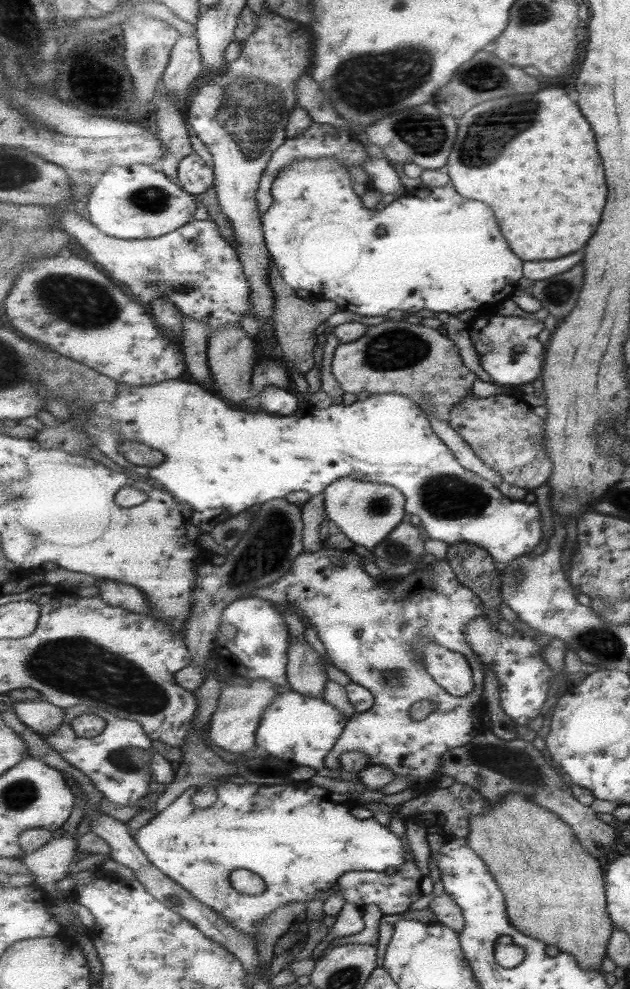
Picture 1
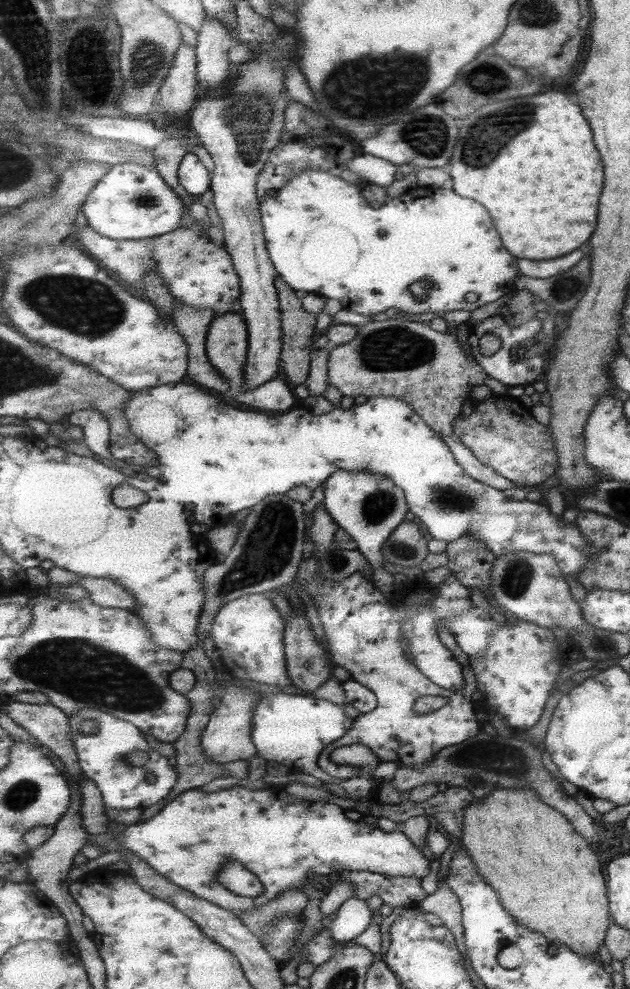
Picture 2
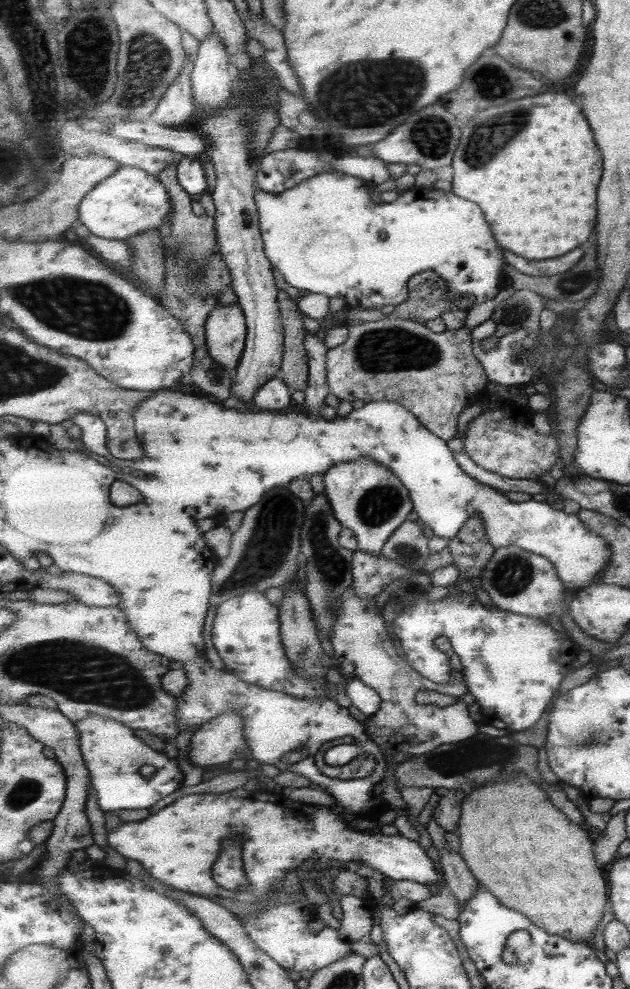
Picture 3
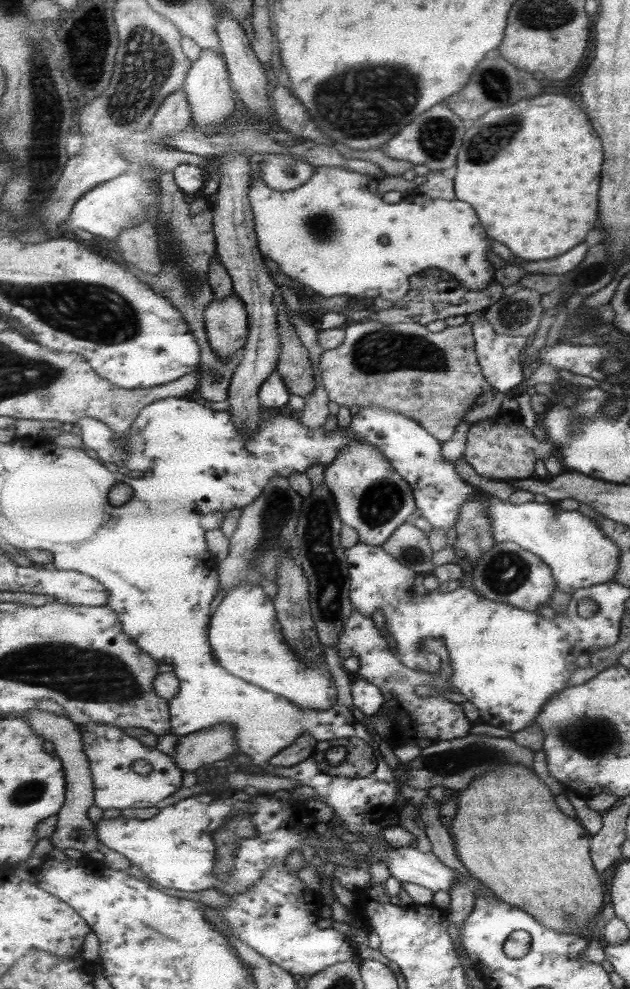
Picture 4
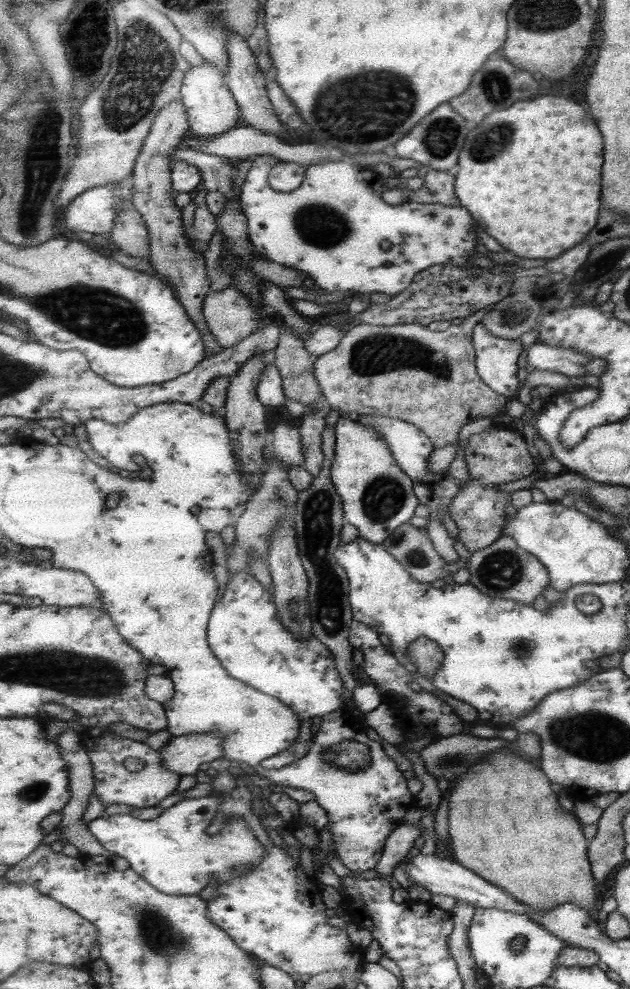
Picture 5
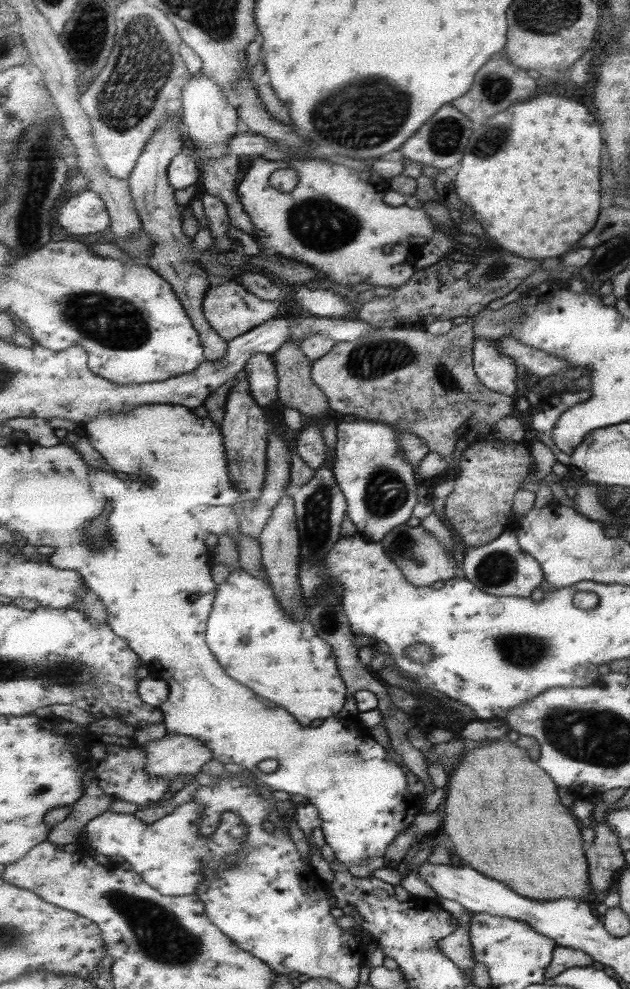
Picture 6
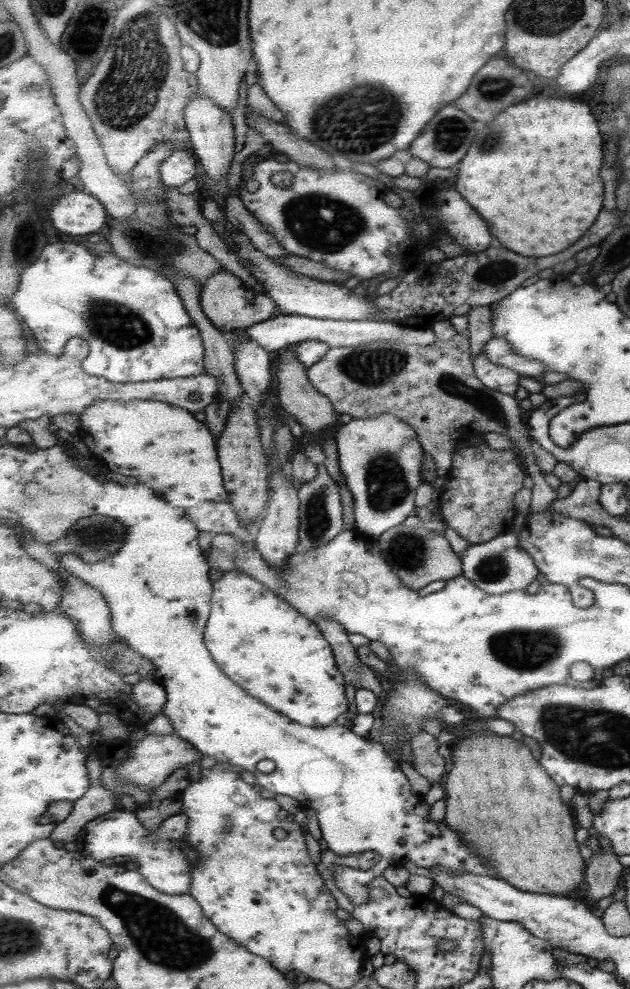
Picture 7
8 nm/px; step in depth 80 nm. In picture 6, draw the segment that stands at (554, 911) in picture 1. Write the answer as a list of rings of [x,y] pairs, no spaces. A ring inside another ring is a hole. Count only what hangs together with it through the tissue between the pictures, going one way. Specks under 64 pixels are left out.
[[[507,738],[470,745],[464,758],[463,766],[450,775],[442,827],[462,865],[503,881],[535,901],[565,898],[587,902],[591,884],[582,827],[561,804],[557,792],[561,788],[553,778],[529,760],[527,750]]]

